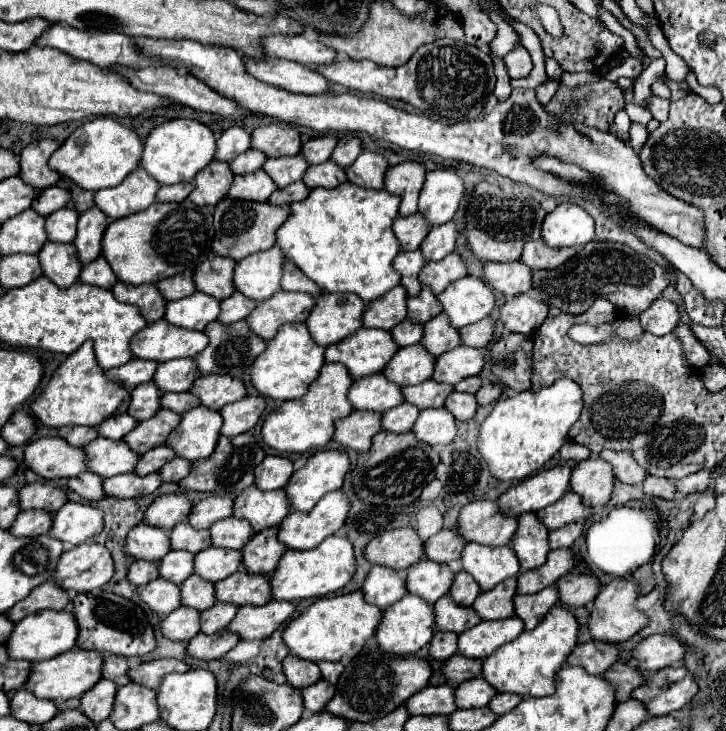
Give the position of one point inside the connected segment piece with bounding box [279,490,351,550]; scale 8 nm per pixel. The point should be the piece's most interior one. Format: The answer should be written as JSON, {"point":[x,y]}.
{"point":[300,530]}

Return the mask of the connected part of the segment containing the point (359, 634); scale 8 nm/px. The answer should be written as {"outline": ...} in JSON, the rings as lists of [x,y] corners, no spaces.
{"outline":[[[351,592],[351,594],[341,594],[341,596],[331,596],[331,598],[319,598],[315,604],[311,604],[301,616],[293,618],[285,632],[283,640],[289,646],[291,654],[311,660],[311,662],[341,662],[341,660],[353,660],[365,642],[375,636],[377,626],[381,624],[383,610],[365,602],[363,592]]]}

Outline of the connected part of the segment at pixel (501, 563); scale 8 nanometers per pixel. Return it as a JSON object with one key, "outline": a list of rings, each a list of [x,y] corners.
{"outline":[[[469,542],[461,554],[463,570],[467,570],[483,592],[495,588],[505,578],[519,574],[519,560],[509,546],[483,546]]]}

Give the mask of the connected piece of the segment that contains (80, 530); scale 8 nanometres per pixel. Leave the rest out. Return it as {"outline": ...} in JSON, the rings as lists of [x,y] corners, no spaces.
{"outline":[[[69,502],[53,514],[53,528],[49,534],[65,544],[79,546],[81,542],[97,536],[103,526],[105,524],[99,508],[93,508],[91,504]]]}

